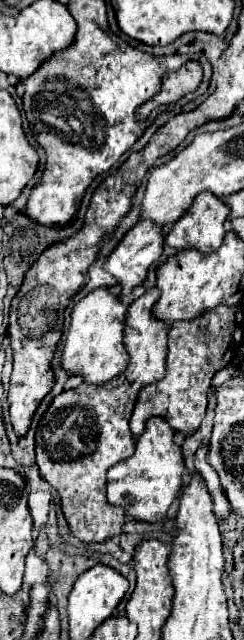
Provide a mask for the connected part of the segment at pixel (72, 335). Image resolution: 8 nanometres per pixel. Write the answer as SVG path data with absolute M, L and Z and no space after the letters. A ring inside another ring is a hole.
M97 288L79 300L71 310L71 324L63 344L61 368L71 376L81 376L85 384L103 384L125 372L129 354L123 346L123 322L127 306L107 288Z

